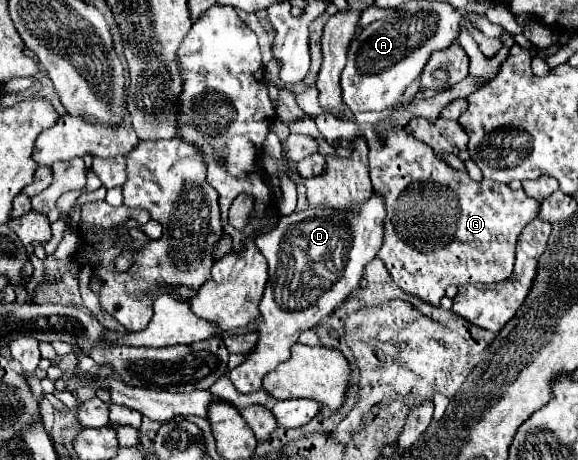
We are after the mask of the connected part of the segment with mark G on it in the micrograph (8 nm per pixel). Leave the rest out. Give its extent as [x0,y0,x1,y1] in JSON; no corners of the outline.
[363,123,541,307]

